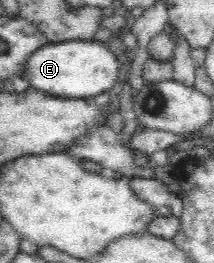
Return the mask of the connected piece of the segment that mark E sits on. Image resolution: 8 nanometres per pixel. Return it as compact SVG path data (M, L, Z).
M76 39L48 42L35 50L21 72L31 88L61 98L93 98L112 90L119 78L119 62L104 41Z

